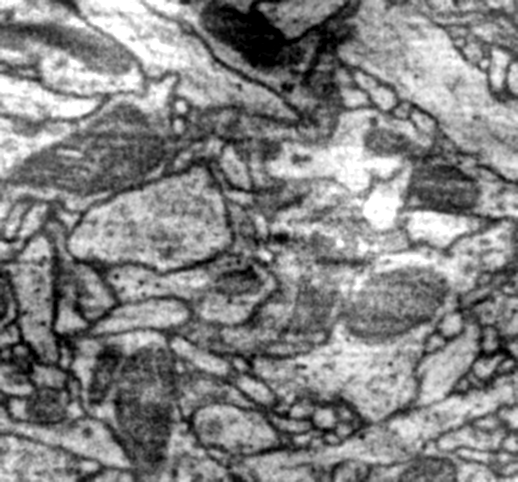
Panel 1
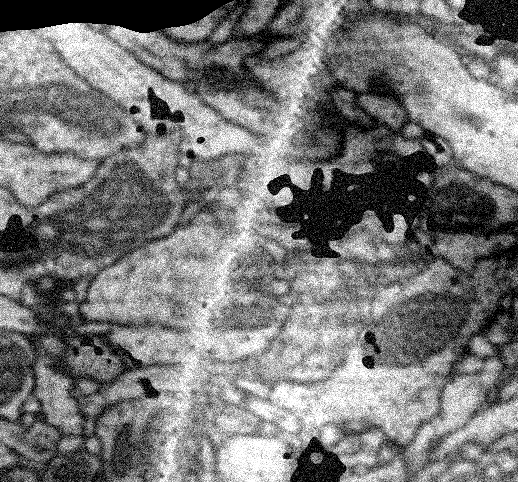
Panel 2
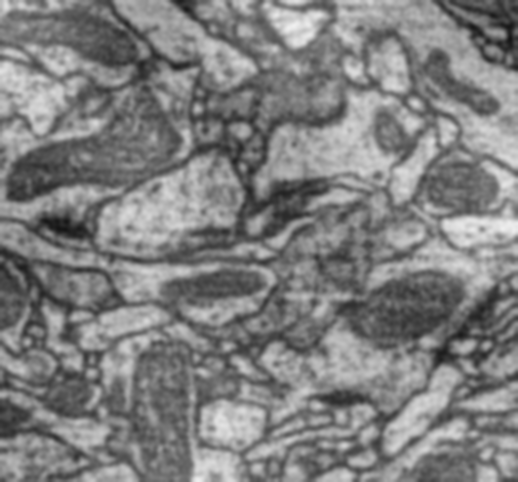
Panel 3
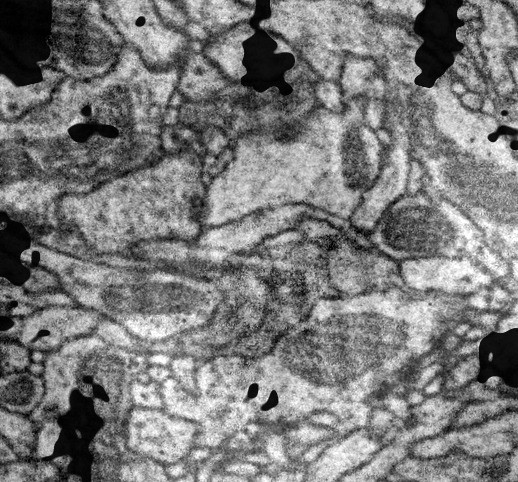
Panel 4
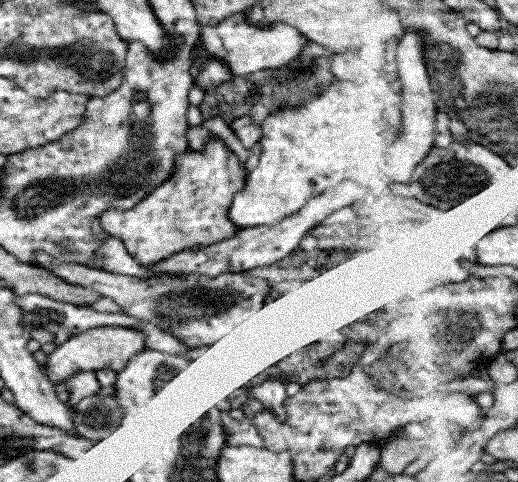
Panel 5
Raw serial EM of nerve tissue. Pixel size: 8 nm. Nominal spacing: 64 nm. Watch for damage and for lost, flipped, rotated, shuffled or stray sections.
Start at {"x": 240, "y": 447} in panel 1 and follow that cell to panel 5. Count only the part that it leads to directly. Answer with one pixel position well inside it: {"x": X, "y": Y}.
{"x": 243, "y": 470}

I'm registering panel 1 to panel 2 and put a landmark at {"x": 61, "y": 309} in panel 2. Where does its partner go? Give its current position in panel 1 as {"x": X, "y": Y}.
{"x": 47, "y": 243}

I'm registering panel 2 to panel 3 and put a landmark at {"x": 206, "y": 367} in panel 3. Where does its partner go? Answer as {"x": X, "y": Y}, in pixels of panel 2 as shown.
{"x": 215, "y": 405}

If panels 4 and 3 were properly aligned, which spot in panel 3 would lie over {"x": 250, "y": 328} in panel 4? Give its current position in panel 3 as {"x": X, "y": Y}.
{"x": 302, "y": 304}

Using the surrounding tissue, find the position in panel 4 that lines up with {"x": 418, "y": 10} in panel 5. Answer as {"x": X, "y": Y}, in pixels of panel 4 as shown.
{"x": 408, "y": 59}

